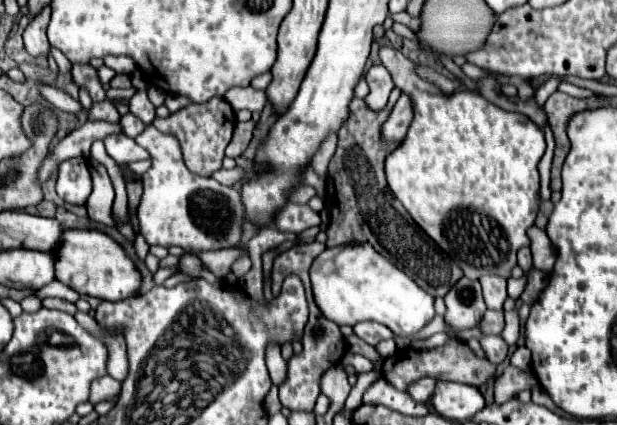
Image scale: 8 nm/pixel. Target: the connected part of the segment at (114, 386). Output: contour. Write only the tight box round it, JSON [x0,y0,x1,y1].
[90,376,122,404]

